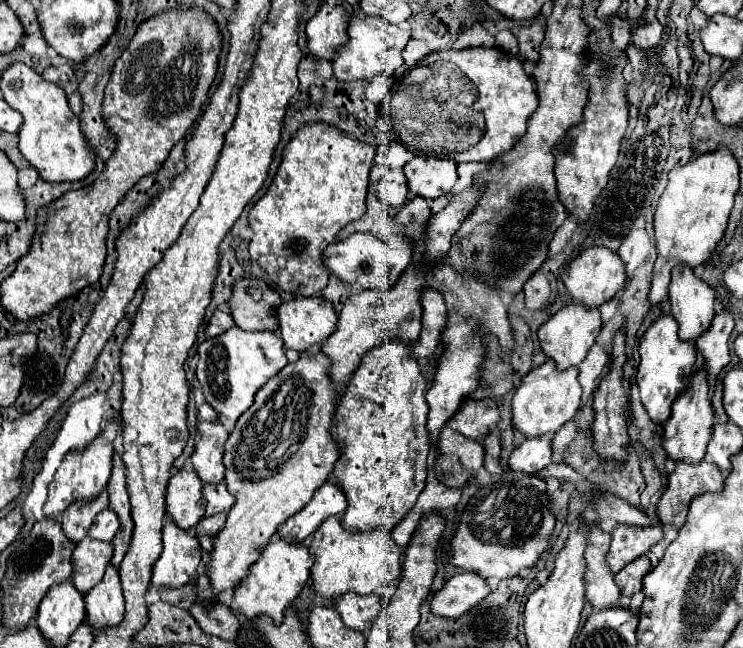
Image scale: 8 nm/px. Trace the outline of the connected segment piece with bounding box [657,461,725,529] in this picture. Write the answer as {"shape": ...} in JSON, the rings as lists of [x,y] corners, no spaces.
{"shape":[[[701,461],[697,465],[677,463],[675,471],[667,479],[667,487],[657,505],[657,517],[663,525],[675,525],[677,529],[685,523],[693,497],[709,491],[721,491],[725,485],[717,465],[709,461]]]}

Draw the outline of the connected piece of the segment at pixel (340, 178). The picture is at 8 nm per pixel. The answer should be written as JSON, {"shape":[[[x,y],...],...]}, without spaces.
{"shape":[[[321,121],[301,125],[295,137],[291,137],[291,141],[285,145],[283,161],[273,183],[249,211],[249,227],[253,229],[249,253],[283,291],[299,297],[315,297],[327,285],[329,273],[325,273],[325,267],[321,265],[323,249],[337,241],[337,233],[347,223],[365,215],[365,195],[369,173],[375,163],[373,159],[375,151],[371,145],[351,139],[335,125]]]}

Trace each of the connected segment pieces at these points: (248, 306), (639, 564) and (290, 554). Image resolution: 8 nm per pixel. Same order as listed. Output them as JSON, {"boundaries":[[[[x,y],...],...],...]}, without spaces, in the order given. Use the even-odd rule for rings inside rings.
{"boundaries":[[[[241,277],[231,287],[229,309],[237,327],[245,331],[275,331],[281,295],[257,277]]],[[[641,555],[635,561],[631,561],[629,565],[625,565],[617,575],[615,575],[615,583],[621,589],[621,595],[631,597],[633,593],[641,591],[641,579],[649,573],[651,565],[649,565],[649,557]]],[[[271,537],[259,559],[251,565],[249,577],[235,589],[231,609],[239,611],[247,621],[267,615],[273,619],[275,625],[281,625],[285,611],[293,607],[303,585],[307,583],[311,565],[313,565],[313,555],[309,555],[309,549],[305,545],[295,545],[279,537]]]]}

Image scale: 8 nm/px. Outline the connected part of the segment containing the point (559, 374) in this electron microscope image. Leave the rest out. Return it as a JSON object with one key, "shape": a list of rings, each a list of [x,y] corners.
{"shape":[[[545,361],[539,367],[533,367],[517,387],[511,403],[513,427],[525,437],[543,437],[555,435],[561,425],[571,421],[581,403],[581,383],[577,381],[577,367],[567,371],[557,371],[553,361]]]}

